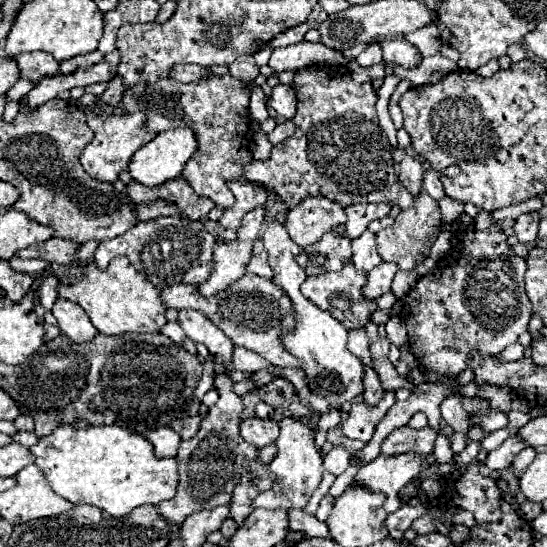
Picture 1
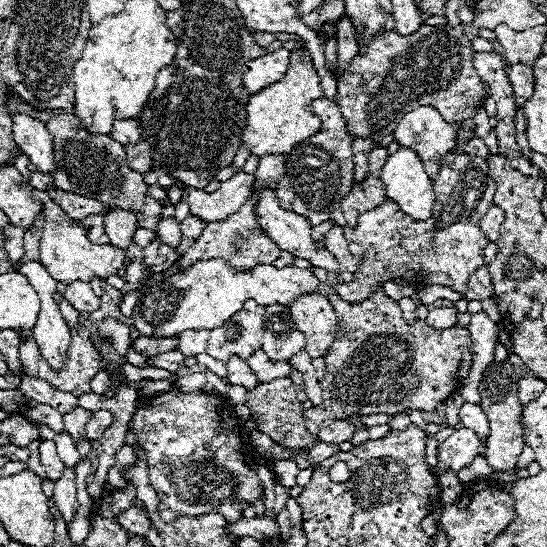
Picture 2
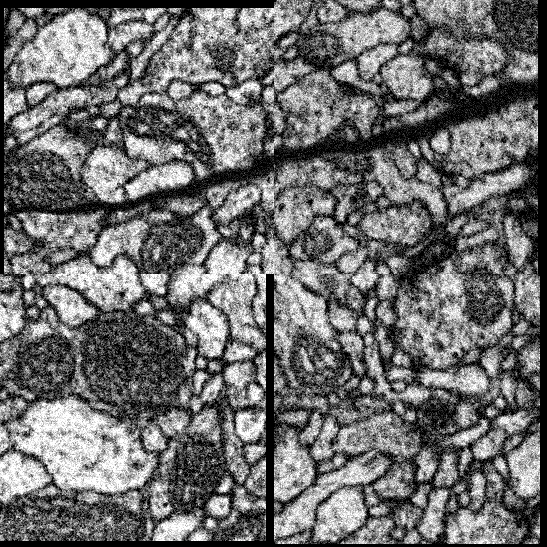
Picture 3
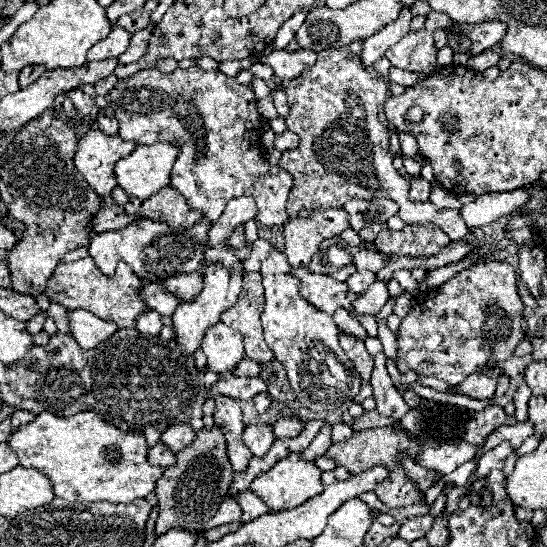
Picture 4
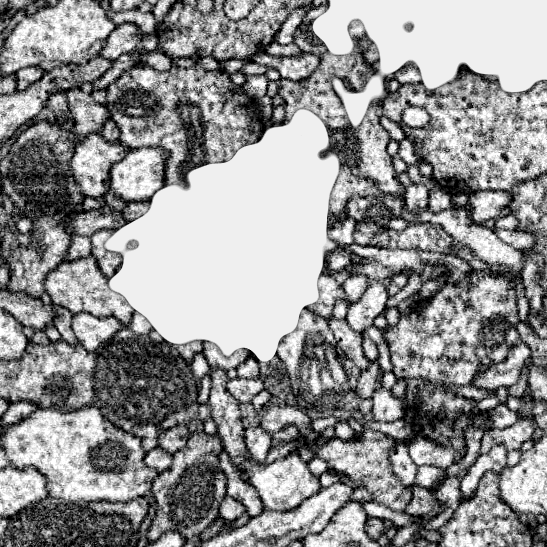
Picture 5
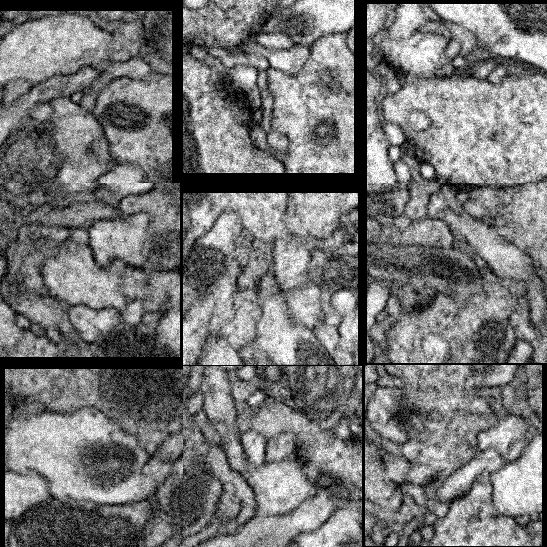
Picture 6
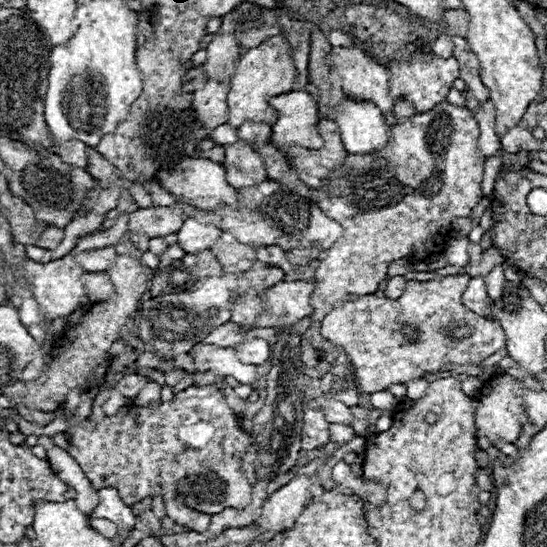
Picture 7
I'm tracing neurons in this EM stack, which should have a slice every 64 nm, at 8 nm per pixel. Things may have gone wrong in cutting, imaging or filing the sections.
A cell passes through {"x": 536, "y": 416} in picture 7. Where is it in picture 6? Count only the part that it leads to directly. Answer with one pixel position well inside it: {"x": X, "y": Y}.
{"x": 410, "y": 17}

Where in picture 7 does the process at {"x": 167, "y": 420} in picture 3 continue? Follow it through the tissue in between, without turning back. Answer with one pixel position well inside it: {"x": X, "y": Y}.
{"x": 101, "y": 169}

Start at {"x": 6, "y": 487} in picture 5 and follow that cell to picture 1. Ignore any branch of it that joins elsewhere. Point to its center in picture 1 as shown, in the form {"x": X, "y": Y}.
{"x": 32, "y": 500}

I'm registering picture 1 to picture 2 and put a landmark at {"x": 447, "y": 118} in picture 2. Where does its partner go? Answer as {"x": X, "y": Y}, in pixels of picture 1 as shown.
{"x": 86, "y": 135}

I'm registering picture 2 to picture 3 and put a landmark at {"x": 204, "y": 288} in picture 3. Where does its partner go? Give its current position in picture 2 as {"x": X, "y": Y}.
{"x": 253, "y": 209}

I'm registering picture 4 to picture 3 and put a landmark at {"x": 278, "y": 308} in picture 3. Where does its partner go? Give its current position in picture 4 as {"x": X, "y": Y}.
{"x": 288, "y": 324}

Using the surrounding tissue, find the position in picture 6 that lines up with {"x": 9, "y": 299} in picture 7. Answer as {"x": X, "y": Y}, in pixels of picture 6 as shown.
{"x": 291, "y": 539}

